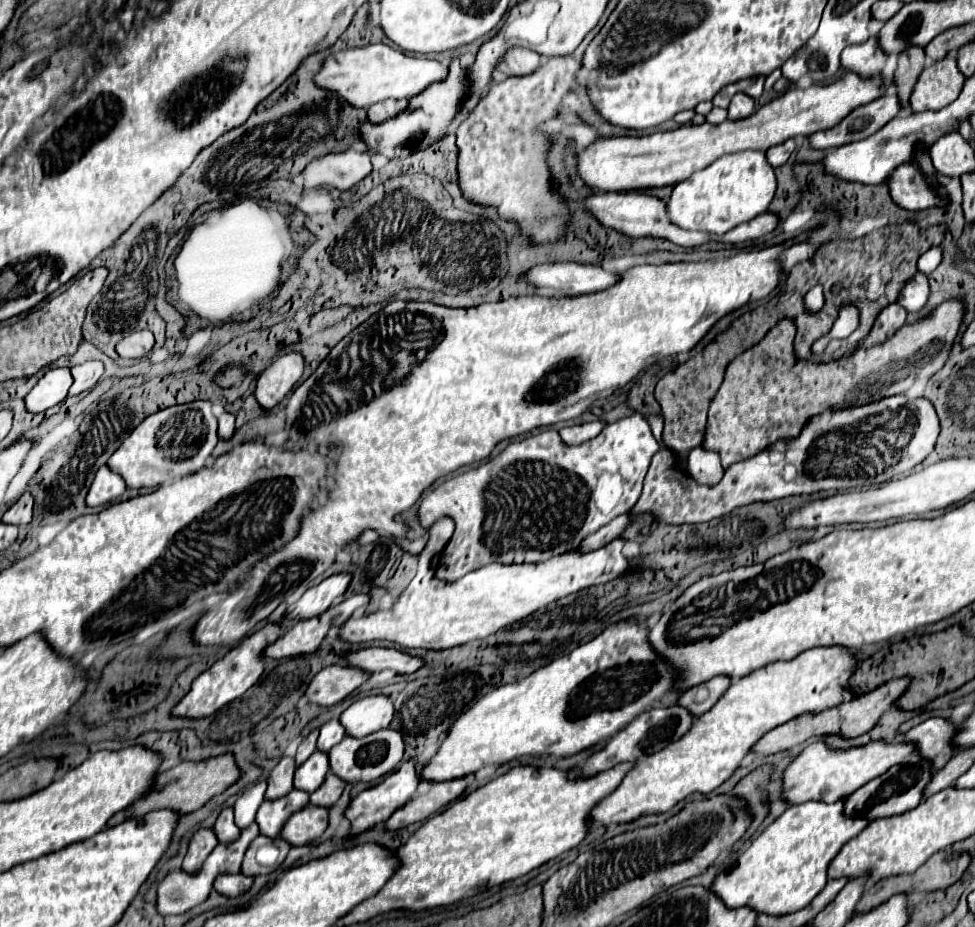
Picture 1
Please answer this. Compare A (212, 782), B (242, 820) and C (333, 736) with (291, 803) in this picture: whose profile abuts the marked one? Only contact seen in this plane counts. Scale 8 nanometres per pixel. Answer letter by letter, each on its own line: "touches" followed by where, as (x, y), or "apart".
A: apart
B: touches (257, 810)
C: apart

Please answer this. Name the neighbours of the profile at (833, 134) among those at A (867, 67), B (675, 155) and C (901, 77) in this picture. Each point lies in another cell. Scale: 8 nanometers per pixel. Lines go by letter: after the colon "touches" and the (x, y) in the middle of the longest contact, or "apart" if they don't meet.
A: apart
B: touches (848, 112)
C: touches (897, 96)

